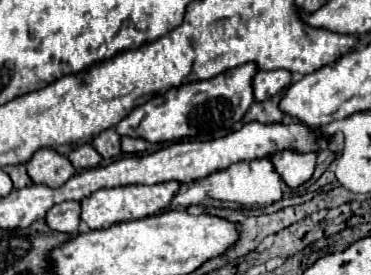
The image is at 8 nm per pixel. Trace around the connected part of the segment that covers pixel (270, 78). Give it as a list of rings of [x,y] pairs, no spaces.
[[[286,69],[276,71],[258,71],[254,77],[254,97],[256,101],[264,101],[276,93],[280,93],[284,87],[288,87],[292,81],[292,73]]]

